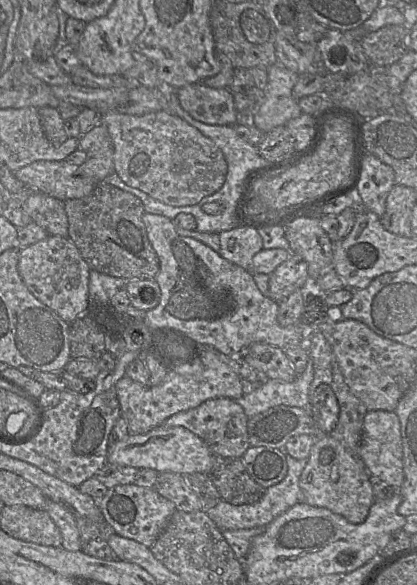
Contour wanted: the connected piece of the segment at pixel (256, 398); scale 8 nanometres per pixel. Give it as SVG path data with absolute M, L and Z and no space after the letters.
M310 358L305 371L293 382L265 379L255 384L243 401L247 417L253 417L276 406L307 408L309 389L314 379L313 360Z

